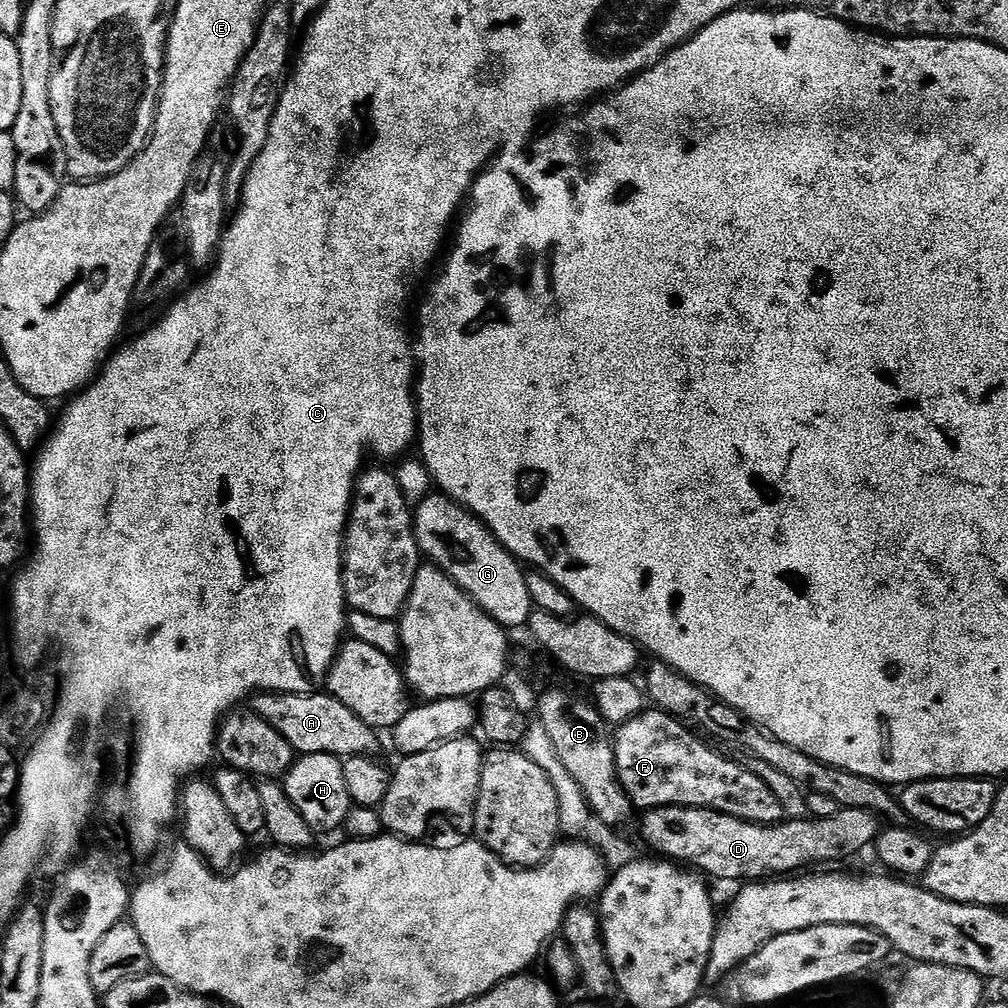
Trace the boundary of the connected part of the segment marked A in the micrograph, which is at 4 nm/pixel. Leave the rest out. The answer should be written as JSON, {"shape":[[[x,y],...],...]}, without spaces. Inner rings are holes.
{"shape":[[[327,691],[315,692],[261,692],[253,695],[251,707],[286,742],[290,742],[293,753],[309,756],[310,754],[326,754],[347,758],[350,756],[372,756],[380,748],[377,729],[372,728],[350,706],[342,706],[338,698],[329,696]]]}

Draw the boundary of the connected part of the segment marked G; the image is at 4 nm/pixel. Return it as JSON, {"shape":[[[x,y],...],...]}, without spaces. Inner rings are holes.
{"shape":[[[429,494],[415,505],[412,529],[421,553],[505,630],[523,629],[534,605],[526,590],[525,569],[507,552],[488,525],[473,512],[443,494]]]}

